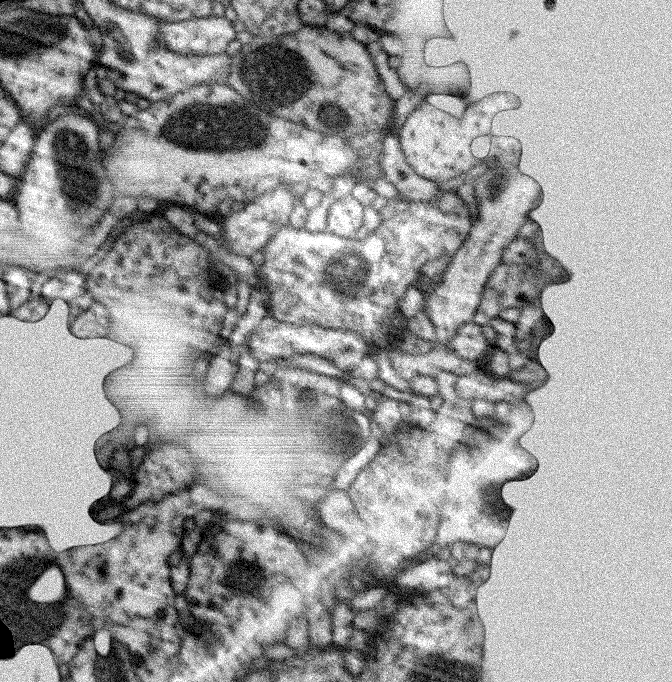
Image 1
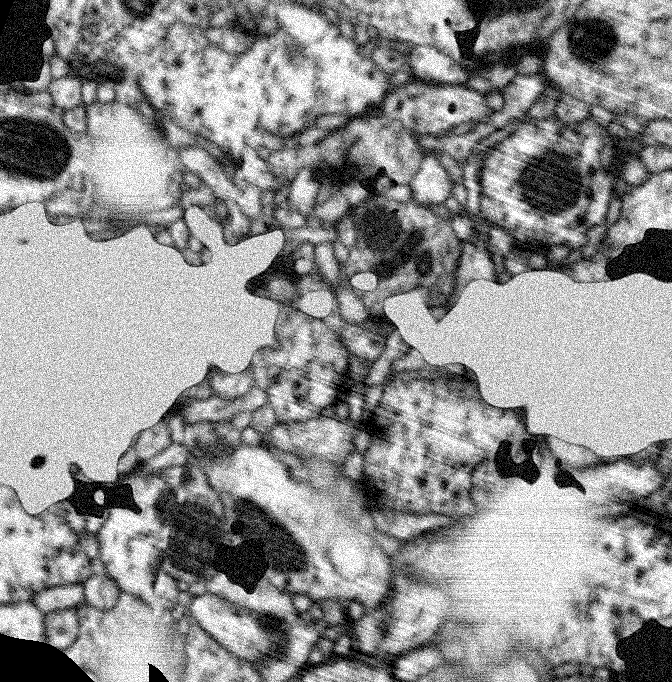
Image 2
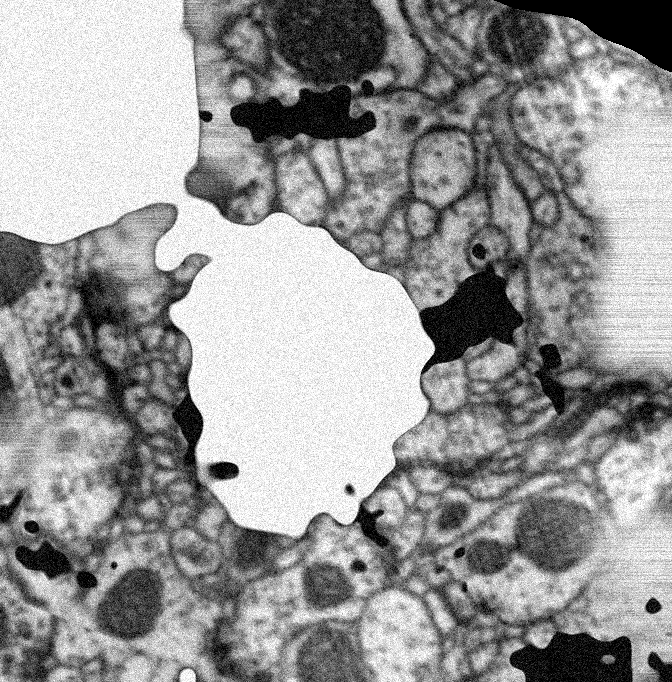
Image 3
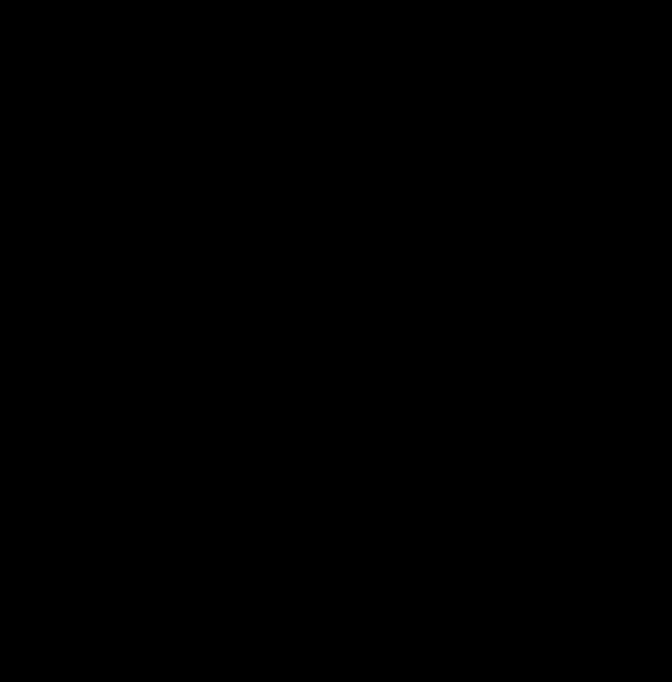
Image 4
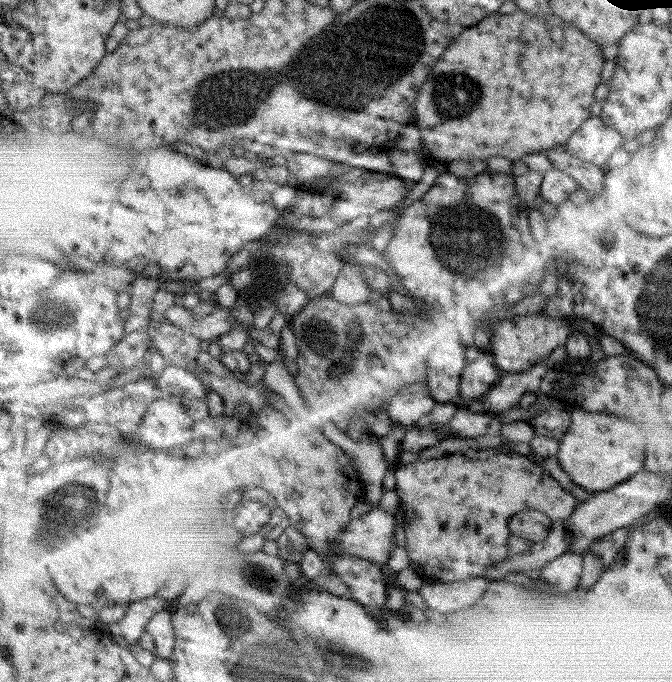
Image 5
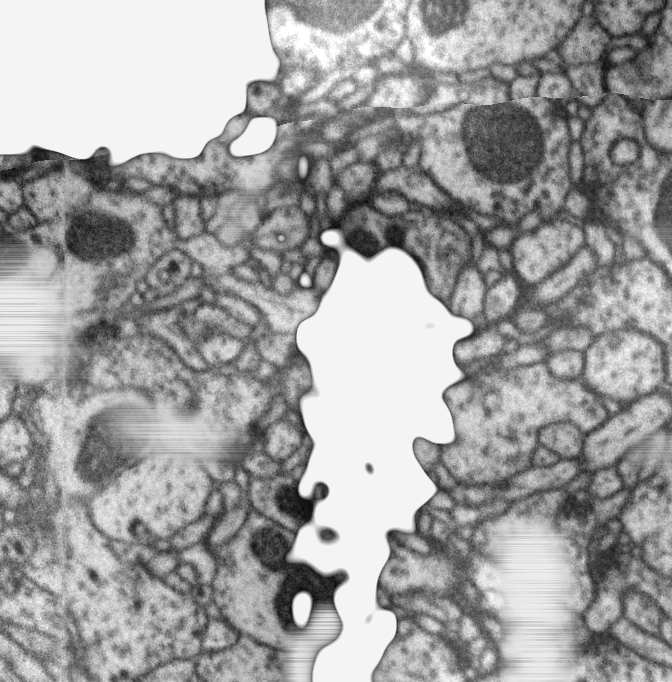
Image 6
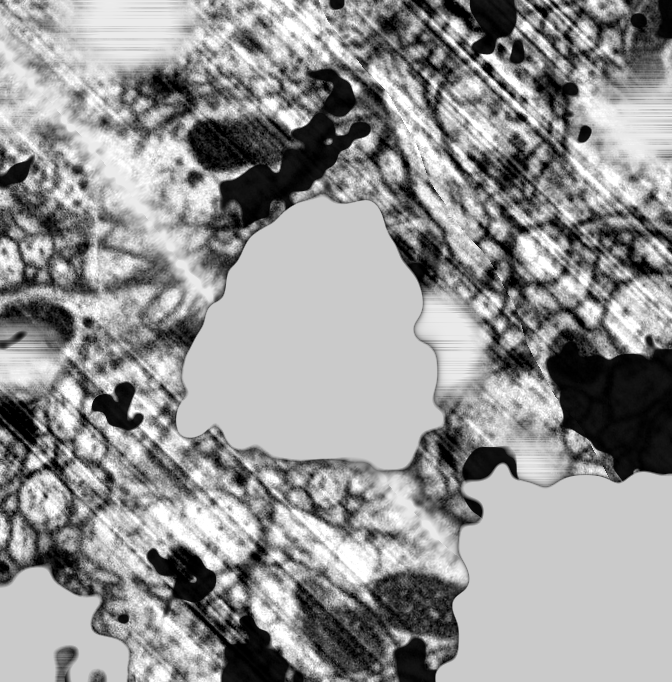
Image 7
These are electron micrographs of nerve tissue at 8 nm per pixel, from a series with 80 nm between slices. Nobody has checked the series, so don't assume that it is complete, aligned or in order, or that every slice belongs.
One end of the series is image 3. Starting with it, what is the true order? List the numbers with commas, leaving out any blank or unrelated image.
3, 6, 5, 2, 1, 7

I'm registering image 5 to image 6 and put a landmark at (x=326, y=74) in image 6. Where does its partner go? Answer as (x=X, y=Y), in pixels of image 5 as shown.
(x=330, y=163)

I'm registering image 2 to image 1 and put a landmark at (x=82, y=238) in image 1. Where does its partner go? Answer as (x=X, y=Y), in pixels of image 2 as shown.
(x=436, y=544)

